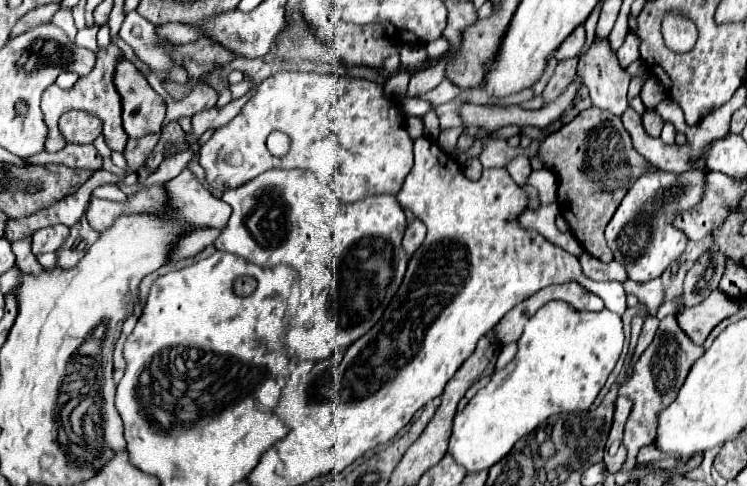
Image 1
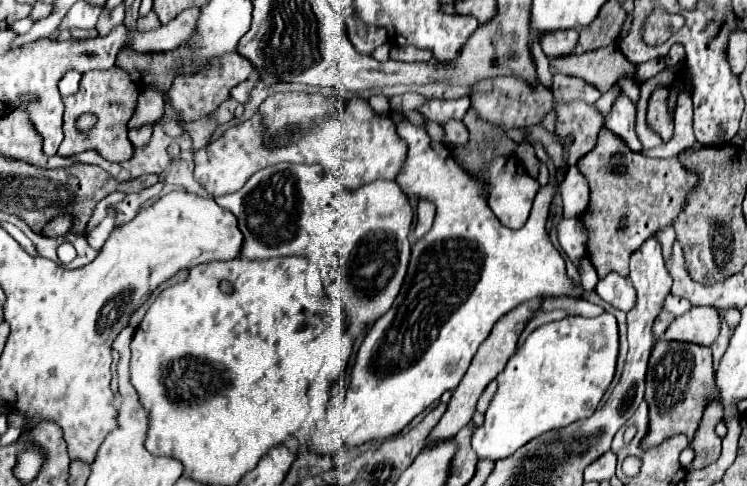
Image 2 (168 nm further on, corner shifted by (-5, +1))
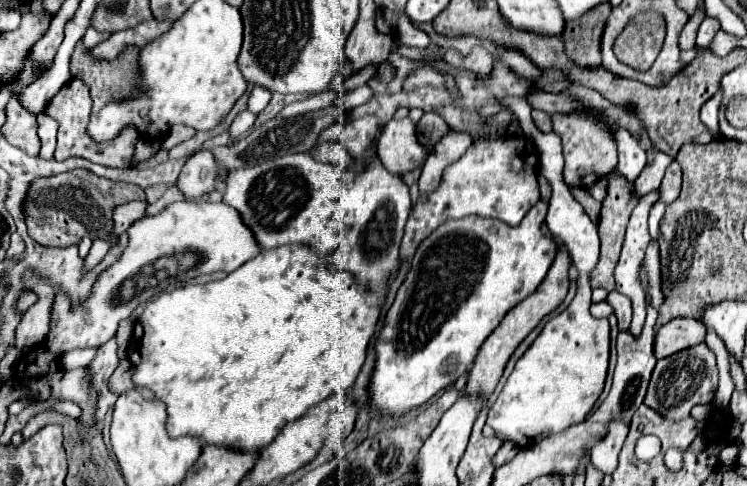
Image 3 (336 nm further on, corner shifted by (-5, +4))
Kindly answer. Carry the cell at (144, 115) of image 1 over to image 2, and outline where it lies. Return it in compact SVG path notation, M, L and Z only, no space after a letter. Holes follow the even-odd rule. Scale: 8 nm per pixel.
M148 88L138 98L138 108L134 112L134 118L130 120L130 128L142 126L142 124L156 124L164 114L164 98L156 90Z

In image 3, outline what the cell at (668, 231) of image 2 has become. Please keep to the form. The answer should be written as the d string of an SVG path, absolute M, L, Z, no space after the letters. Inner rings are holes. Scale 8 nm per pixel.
M654 203L654 207L650 209L648 217L649 234L653 240L657 240L660 236L660 222L664 217L666 205L664 203Z

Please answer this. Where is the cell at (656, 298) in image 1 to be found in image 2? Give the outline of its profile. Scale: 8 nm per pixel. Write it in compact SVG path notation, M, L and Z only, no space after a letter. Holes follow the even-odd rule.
M672 294L666 296L664 312L670 312L670 314L674 314L674 316L680 316L680 314L684 314L684 312L690 310L690 308L692 308L692 304L690 304L688 300L684 300L684 298L676 298L676 296L672 296Z

